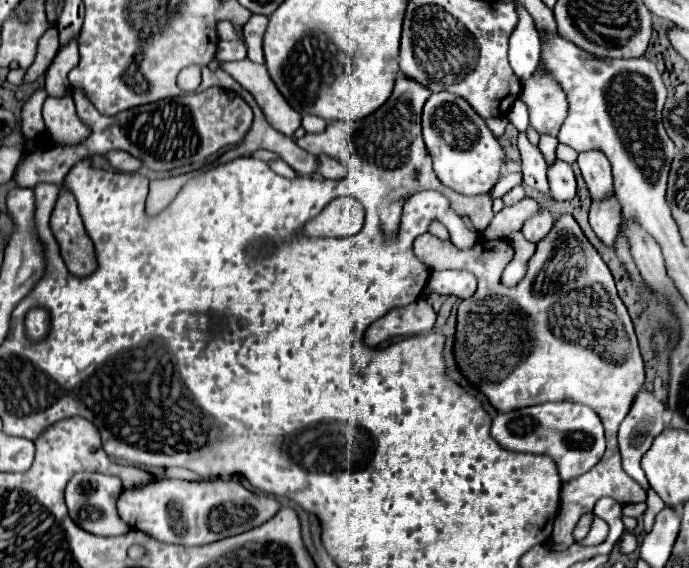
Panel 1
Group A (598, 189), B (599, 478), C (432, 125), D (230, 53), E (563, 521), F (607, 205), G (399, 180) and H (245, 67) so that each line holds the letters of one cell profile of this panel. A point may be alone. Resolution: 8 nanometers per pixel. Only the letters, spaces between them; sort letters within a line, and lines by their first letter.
A
B E
C
D
F
G
H

